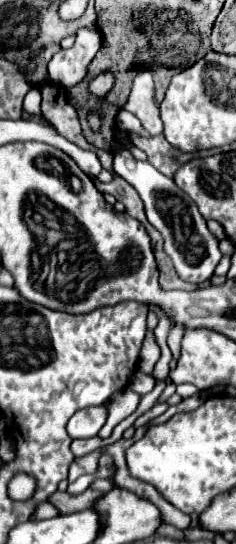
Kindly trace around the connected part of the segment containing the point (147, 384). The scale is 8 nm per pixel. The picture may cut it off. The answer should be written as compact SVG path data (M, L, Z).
M136 371L136 373L130 377L130 389L134 389L134 391L140 393L140 395L150 393L150 391L154 389L154 385L156 385L156 379L154 379L152 375L142 373L142 371Z

